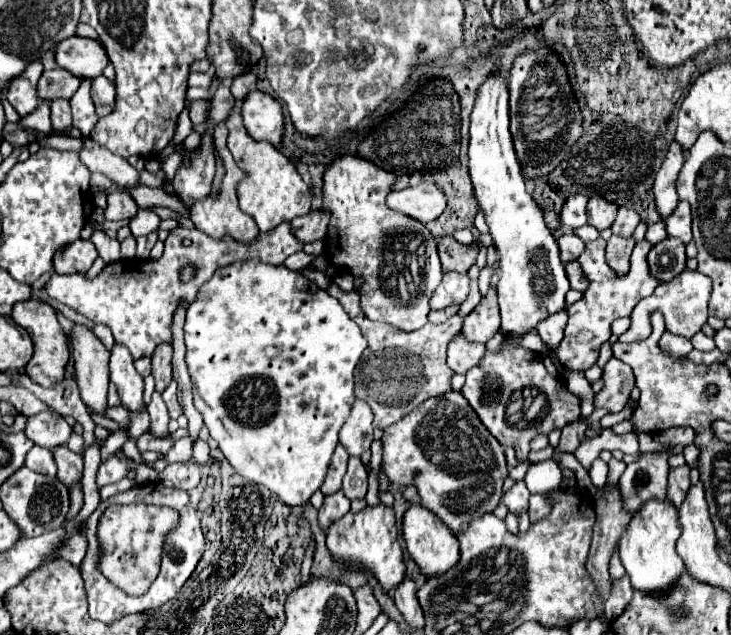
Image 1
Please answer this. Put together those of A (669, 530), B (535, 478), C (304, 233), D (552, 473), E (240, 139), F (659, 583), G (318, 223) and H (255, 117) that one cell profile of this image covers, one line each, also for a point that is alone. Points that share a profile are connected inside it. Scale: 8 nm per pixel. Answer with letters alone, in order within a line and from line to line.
A F
B D
C G
E
H

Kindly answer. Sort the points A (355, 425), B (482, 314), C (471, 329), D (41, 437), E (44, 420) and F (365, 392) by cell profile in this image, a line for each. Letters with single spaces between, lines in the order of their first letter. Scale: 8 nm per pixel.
A
B C
D E
F

